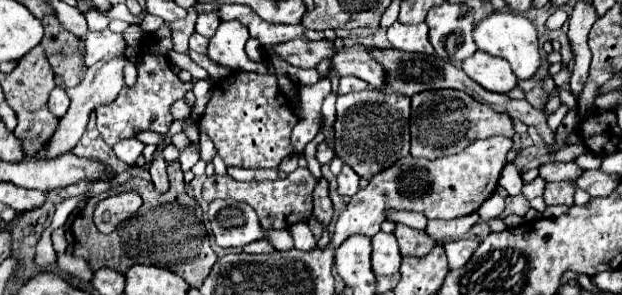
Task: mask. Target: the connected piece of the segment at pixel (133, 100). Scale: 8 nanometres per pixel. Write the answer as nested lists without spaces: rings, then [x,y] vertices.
[[[142,56],[140,68],[138,68],[138,82],[134,88],[124,86],[118,98],[112,104],[100,106],[96,110],[98,116],[98,132],[104,138],[108,146],[114,146],[116,142],[136,136],[142,130],[152,130],[158,134],[166,134],[170,124],[174,122],[174,116],[170,114],[170,106],[184,98],[184,94],[192,90],[192,82],[182,82],[172,70],[170,62],[160,56]]]

